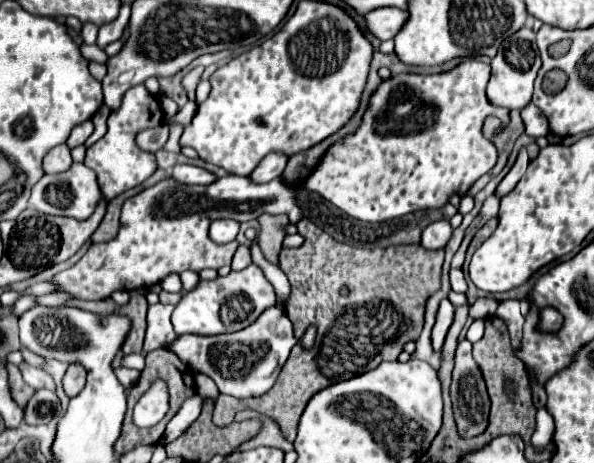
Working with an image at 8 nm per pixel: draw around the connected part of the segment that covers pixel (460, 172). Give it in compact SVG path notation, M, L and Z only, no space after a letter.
M469 58L449 72L395 74L383 80L369 98L361 124L323 154L319 164L305 178L305 190L323 196L345 214L363 222L385 222L409 212L441 208L449 202L451 194L463 196L471 184L497 162L493 142L481 132L483 120L491 114L509 114L509 110L493 106L485 96L489 72L489 64Z

